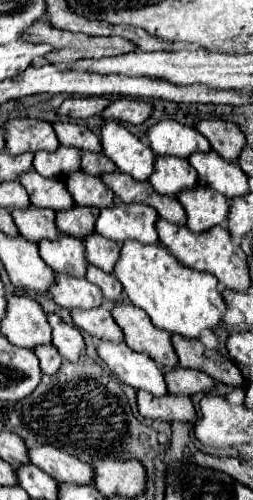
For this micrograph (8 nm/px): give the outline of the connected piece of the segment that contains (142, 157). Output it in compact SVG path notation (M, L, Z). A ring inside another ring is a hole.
M116 120L102 122L102 152L118 166L120 172L130 174L134 180L148 180L154 170L154 152L138 136L130 134Z

